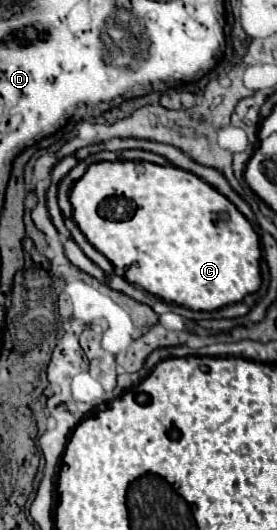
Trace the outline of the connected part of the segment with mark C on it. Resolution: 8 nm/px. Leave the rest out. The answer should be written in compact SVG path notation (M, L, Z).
M100 161L100 163L92 163L86 169L86 173L74 183L74 187L70 191L70 203L74 207L74 219L76 219L78 227L82 229L86 239L104 257L110 259L114 269L118 273L122 273L126 277L126 281L130 281L132 285L140 285L148 293L152 293L152 295L156 295L168 303L176 303L176 305L196 309L196 311L214 311L214 309L226 307L230 303L242 301L244 295L254 293L260 287L260 239L258 239L254 227L222 193L218 193L212 185L208 185L204 179L196 177L190 171L184 171L184 169L178 169L172 165L164 167L164 165L156 165L156 163L148 163L148 161Z

